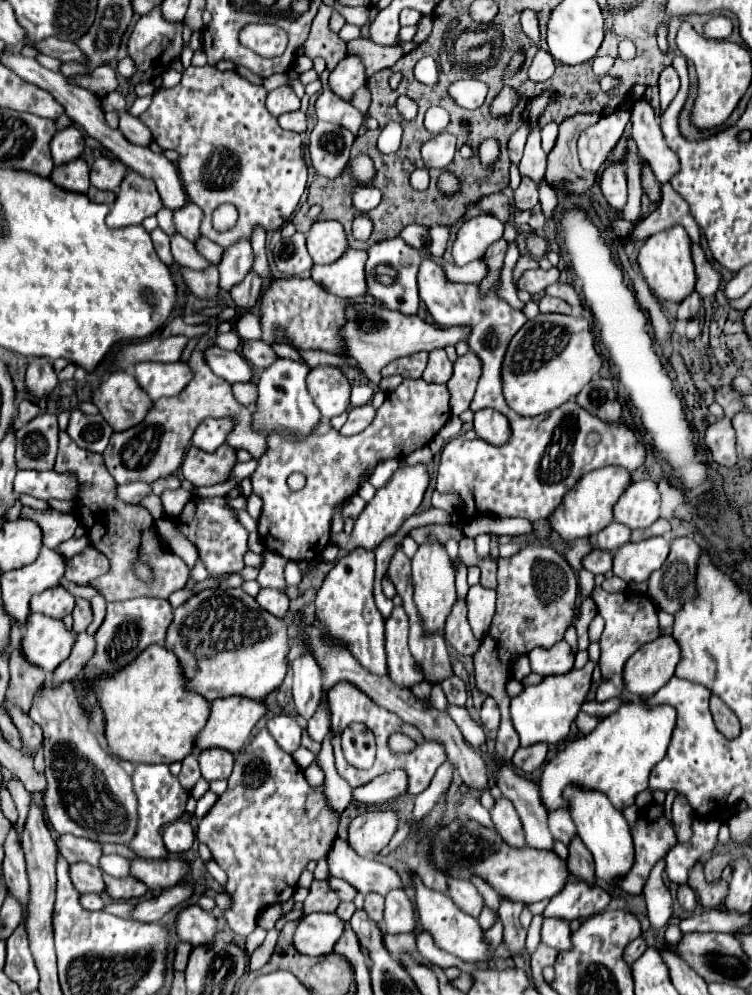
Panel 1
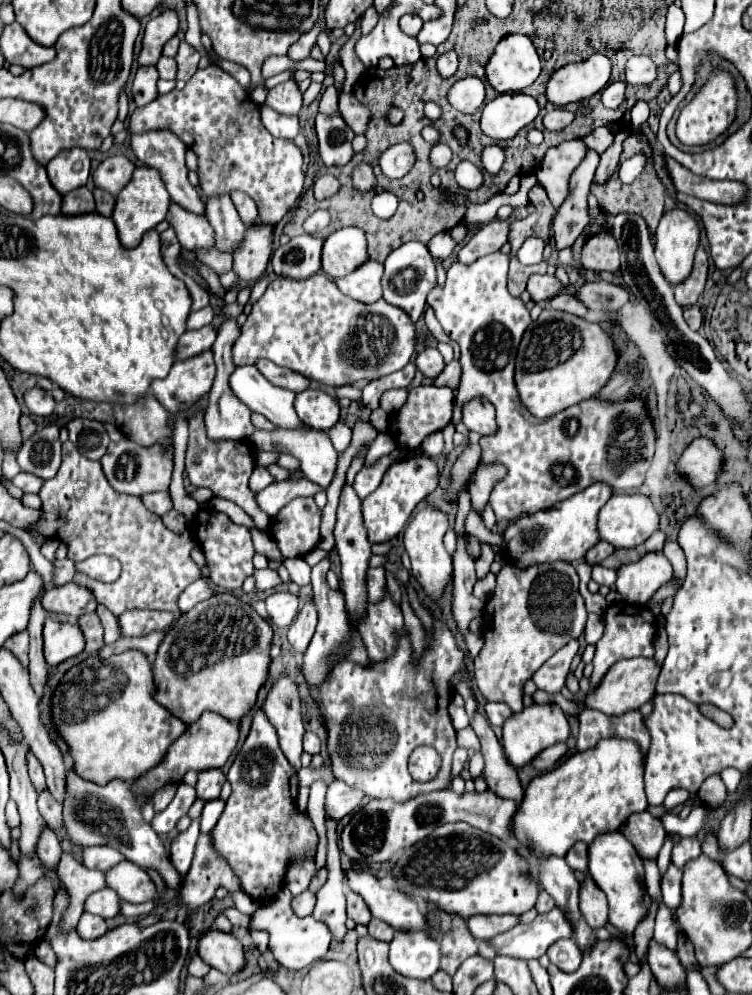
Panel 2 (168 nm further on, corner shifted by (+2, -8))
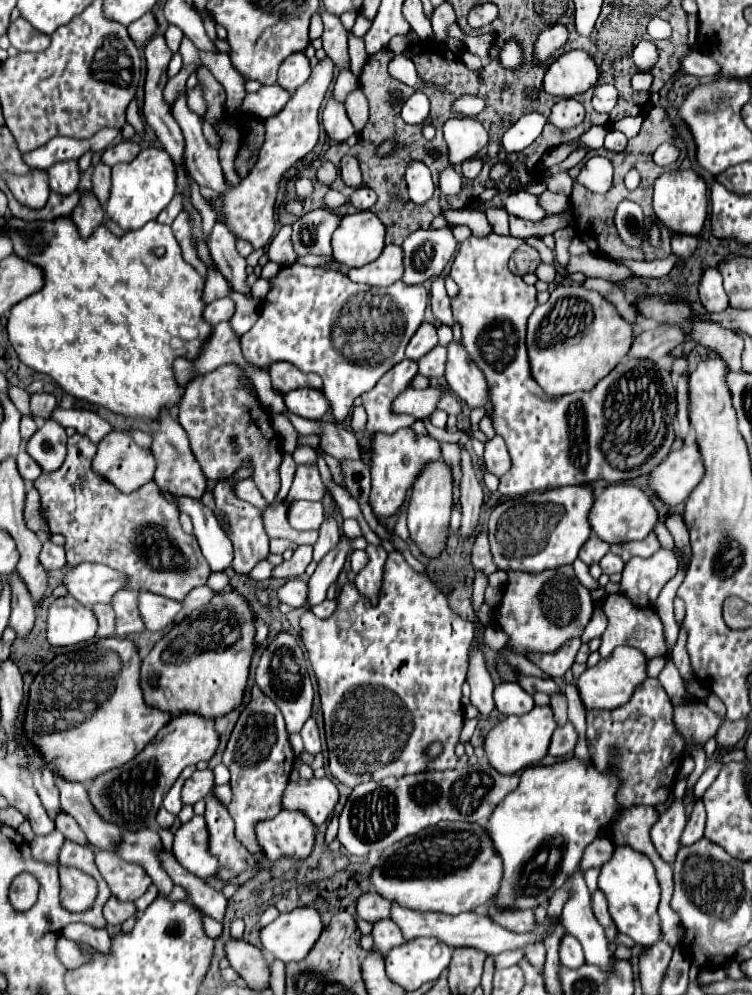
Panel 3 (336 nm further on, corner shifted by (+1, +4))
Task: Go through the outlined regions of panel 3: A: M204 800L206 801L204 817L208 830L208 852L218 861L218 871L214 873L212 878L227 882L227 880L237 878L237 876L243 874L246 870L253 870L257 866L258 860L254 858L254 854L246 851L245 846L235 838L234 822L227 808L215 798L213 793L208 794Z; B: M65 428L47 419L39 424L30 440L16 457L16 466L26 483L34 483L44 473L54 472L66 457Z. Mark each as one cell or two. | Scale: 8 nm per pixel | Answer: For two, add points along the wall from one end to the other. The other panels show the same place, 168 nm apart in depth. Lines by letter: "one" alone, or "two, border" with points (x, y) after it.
A: one
B: two, border (25, 448), (26, 453), (40, 467), (43, 473)

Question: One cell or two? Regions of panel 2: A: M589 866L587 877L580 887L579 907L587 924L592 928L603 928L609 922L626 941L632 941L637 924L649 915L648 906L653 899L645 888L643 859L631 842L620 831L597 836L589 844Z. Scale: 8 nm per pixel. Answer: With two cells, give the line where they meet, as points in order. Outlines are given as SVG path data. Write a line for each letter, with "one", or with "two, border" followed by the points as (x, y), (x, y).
A: two, border (587, 875), (606, 898), (609, 921)

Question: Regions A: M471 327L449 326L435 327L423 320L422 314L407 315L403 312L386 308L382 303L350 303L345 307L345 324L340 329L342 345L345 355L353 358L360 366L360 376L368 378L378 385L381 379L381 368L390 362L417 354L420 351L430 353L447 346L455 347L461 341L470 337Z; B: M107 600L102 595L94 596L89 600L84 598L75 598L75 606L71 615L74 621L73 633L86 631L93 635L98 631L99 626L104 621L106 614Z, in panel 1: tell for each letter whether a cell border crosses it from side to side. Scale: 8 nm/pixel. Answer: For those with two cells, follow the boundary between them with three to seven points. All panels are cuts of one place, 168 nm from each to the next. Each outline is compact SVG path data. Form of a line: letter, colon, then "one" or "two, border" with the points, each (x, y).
A: one
B: two, border (91, 602), (92, 617), (86, 630)

